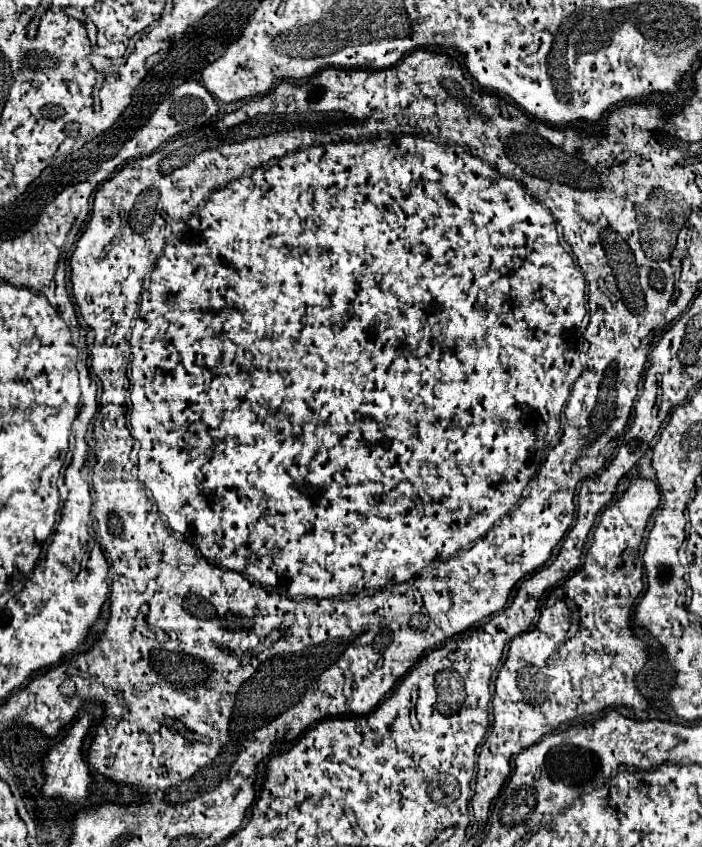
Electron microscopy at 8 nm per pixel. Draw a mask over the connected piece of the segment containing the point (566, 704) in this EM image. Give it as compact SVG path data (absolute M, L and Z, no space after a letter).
M647 479L631 481L623 499L611 503L603 511L601 523L595 529L595 537L585 555L583 567L577 571L577 575L573 575L565 585L561 585L553 593L551 605L545 605L541 609L539 623L531 631L525 631L511 641L507 659L495 679L497 693L493 699L493 729L491 735L485 739L477 761L477 785L471 799L477 825L487 823L489 805L509 775L509 763L513 755L535 745L543 735L555 731L561 723L573 717L601 713L607 707L615 705L627 705L639 711L647 707L647 699L639 693L635 685L635 675L647 661L647 653L641 641L633 635L631 607L643 591L643 569L637 561L639 545L643 541L647 521L651 513L659 507L659 503L661 495L655 483Z

